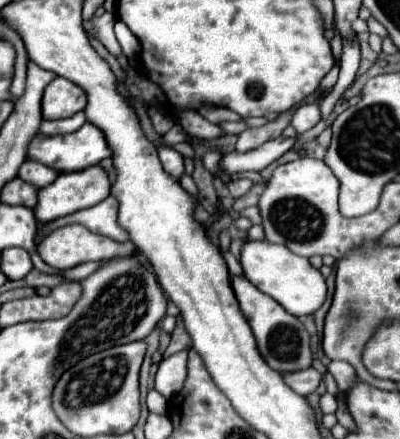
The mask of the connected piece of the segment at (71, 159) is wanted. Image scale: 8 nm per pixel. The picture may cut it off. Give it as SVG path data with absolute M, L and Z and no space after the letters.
M85 123L77 133L69 133L69 135L55 135L55 137L43 137L43 135L35 135L27 157L37 159L53 169L59 169L63 173L71 173L71 171L81 171L85 167L97 165L99 161L111 157L111 149L107 145L105 135L101 133L101 129L97 129L93 123Z

